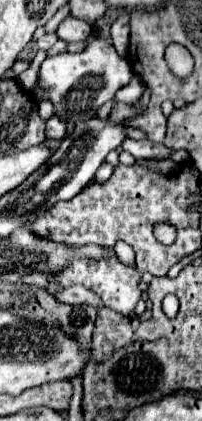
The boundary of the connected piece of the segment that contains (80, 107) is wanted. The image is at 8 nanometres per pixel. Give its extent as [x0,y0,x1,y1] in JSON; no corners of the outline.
[35,39,133,121]

